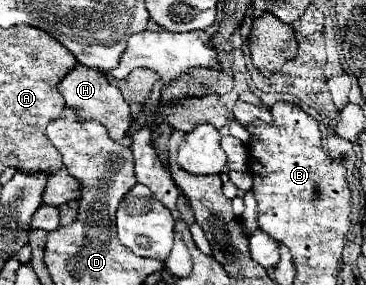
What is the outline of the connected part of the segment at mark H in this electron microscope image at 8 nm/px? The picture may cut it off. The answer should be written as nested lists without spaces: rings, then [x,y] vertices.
[[[77,64],[75,70],[71,70],[71,74],[67,74],[57,84],[57,90],[61,92],[61,96],[65,98],[67,108],[71,108],[73,114],[77,114],[81,120],[101,122],[107,128],[107,132],[113,140],[123,142],[133,118],[129,114],[129,104],[123,100],[123,94],[119,92],[119,88],[115,88],[107,82],[103,72],[99,72],[95,68],[83,68],[81,64]]]

